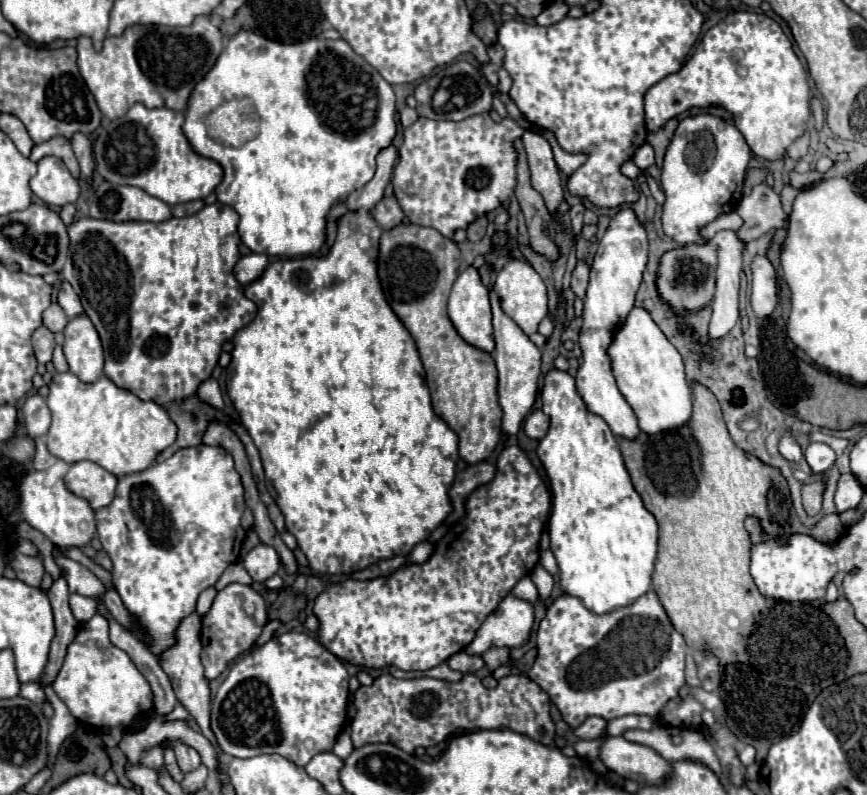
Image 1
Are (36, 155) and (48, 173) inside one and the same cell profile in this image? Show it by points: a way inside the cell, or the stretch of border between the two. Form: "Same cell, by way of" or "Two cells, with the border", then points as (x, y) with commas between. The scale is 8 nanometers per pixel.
Two cells, with the border (38, 163), (39, 160), (43, 159), (43, 156), (57, 156), (57, 158), (63, 160), (69, 172), (77, 178)

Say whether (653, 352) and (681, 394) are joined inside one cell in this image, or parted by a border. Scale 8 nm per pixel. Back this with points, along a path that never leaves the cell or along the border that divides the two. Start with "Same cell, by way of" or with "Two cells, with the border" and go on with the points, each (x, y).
Same cell, by way of (669, 384)

